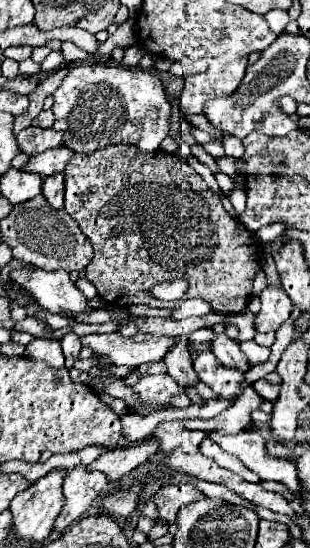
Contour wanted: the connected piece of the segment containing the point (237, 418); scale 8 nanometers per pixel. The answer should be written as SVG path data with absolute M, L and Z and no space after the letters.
M249 386L245 388L245 392L239 396L239 400L229 406L225 412L221 412L217 418L211 420L185 420L187 428L195 428L195 430L203 430L205 434L219 434L219 436L229 436L229 434L239 434L243 430L247 430L249 422L251 422L251 412L257 410L261 406L263 398L259 394L255 394L255 390Z

